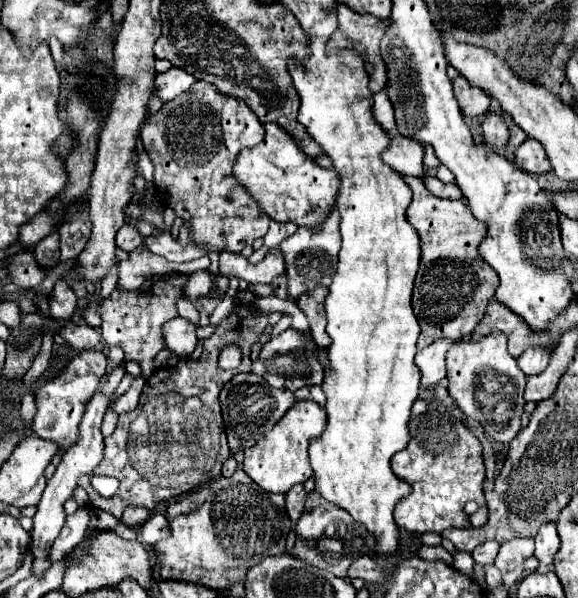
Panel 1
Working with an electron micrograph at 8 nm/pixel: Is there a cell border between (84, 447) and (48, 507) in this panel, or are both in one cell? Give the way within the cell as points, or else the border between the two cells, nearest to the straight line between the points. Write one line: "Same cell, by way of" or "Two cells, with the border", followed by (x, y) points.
Same cell, by way of (67, 478)

